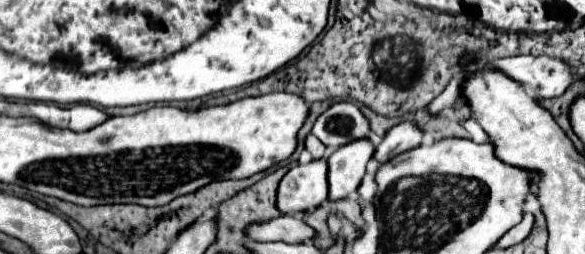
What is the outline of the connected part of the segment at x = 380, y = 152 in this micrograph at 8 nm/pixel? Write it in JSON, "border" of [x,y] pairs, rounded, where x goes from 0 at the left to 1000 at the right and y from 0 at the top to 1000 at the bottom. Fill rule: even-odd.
{"border":[[[689,476],[662,516],[662,531],[641,579],[638,626],[644,626],[648,642],[662,642],[668,618],[716,579],[720,555],[723,524],[713,508],[713,492],[706,476]]]}

